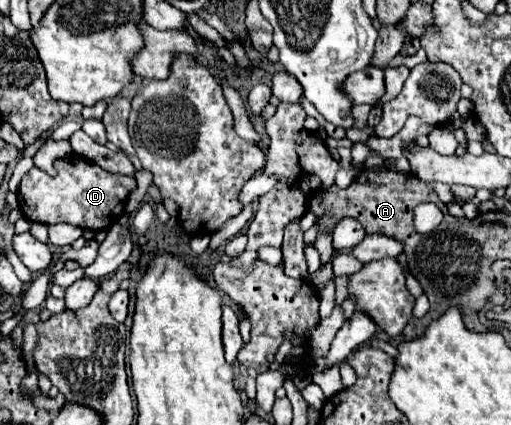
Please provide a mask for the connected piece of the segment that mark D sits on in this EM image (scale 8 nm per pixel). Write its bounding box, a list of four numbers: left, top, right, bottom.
[19,154,137,230]

